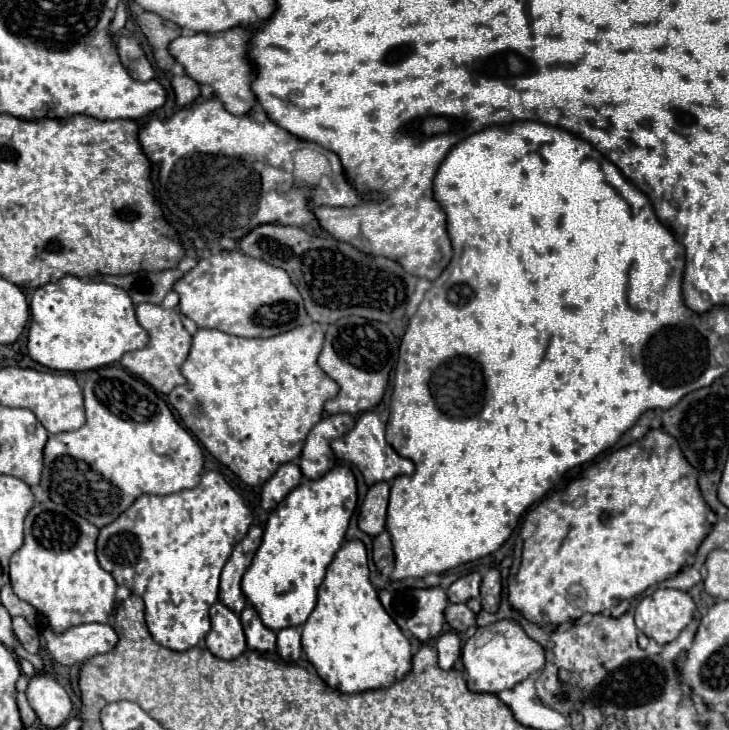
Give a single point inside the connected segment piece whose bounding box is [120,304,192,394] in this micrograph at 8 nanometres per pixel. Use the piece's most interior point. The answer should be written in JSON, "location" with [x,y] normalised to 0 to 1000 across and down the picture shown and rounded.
{"location":[217,497]}

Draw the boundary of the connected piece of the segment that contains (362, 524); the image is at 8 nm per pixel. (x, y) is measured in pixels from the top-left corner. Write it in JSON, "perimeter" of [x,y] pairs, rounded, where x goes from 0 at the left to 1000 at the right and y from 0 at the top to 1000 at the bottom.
{"perimeter":[[[519,660],[505,671],[491,704],[491,723],[497,729],[508,734],[519,734],[527,726],[532,674],[535,674],[535,666],[529,660]]]}

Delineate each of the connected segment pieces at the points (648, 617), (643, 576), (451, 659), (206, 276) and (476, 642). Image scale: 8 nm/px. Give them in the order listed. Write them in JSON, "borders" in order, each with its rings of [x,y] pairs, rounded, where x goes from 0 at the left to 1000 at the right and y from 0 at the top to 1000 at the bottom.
{"borders":[[[[905,805],[875,827],[872,858],[903,882],[916,882],[949,852],[952,836],[955,830],[941,811]]],[[[892,589],[881,603],[834,622],[804,641],[779,668],[724,699],[713,723],[719,740],[716,773],[711,786],[698,793],[697,825],[738,858],[765,858],[804,838],[820,841],[850,822],[878,816],[889,803],[930,786],[944,762],[955,759],[974,726],[968,701],[971,693],[955,663],[955,644],[938,630],[927,603],[908,589]]],[[[606,868],[598,877],[598,890],[601,890],[601,910],[606,918],[617,918],[626,912],[631,901],[631,877],[626,868]]],[[[302,342],[274,356],[241,389],[247,427],[266,438],[272,449],[294,449],[332,463],[370,463],[414,447],[422,436],[414,405],[387,367],[373,367],[326,342]]],[[[689,849],[680,852],[672,863],[656,860],[653,868],[639,877],[634,885],[634,910],[642,923],[642,942],[647,948],[683,951],[686,945],[705,942],[733,918],[741,918],[746,912],[746,890],[738,879],[727,877],[708,852]]]]}

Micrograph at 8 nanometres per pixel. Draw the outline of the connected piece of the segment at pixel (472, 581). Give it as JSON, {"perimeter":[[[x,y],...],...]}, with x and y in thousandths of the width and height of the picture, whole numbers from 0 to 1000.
{"perimeter":[[[645,784],[634,792],[628,792],[617,805],[615,805],[615,819],[620,827],[631,827],[639,825],[645,819],[656,819],[658,811],[658,786],[656,784]]]}

